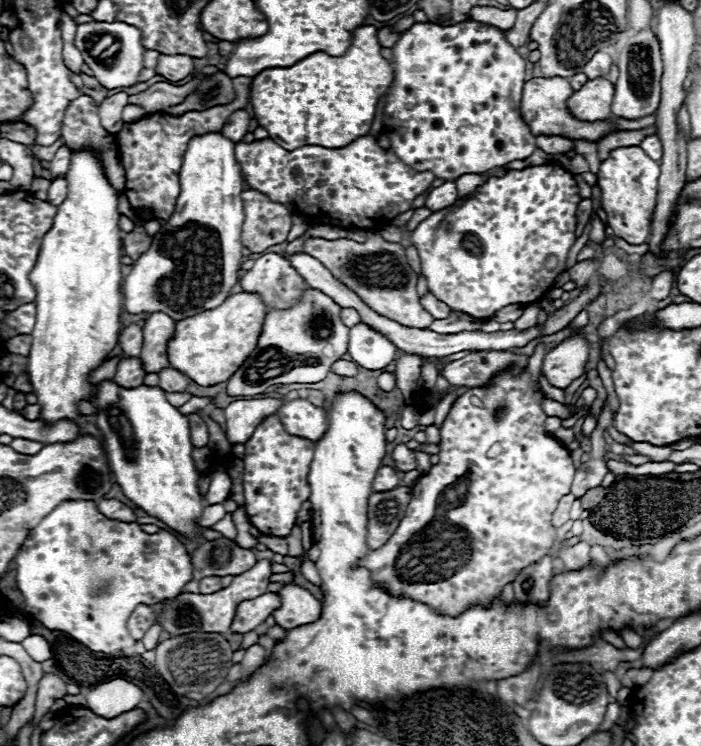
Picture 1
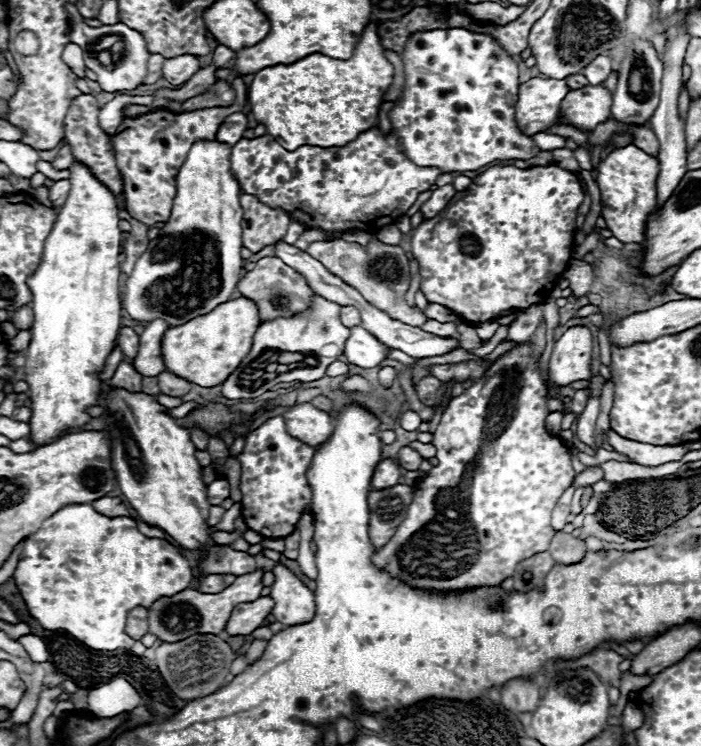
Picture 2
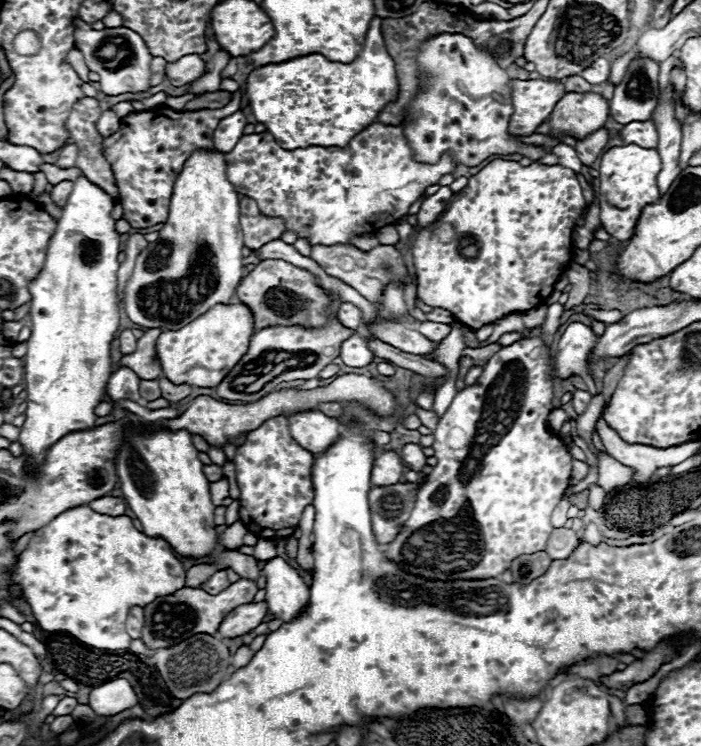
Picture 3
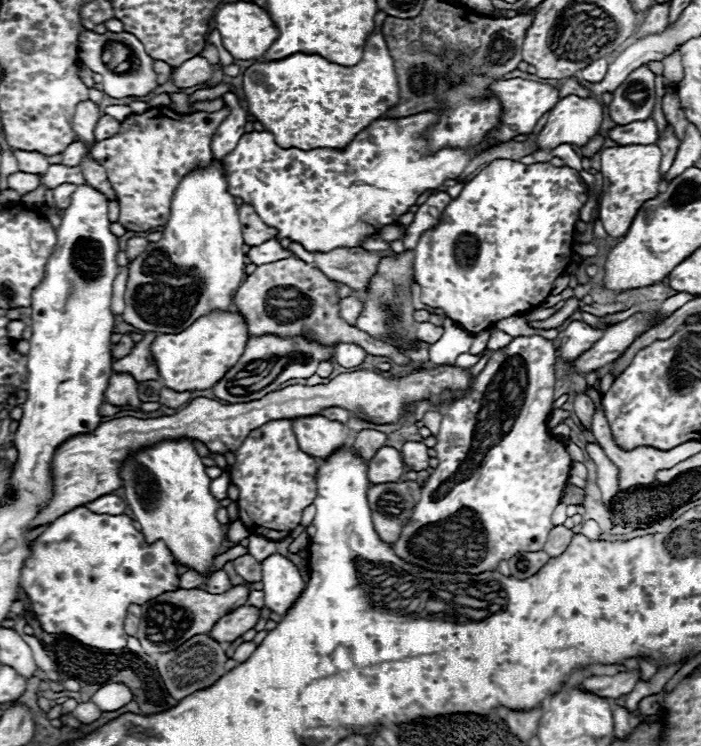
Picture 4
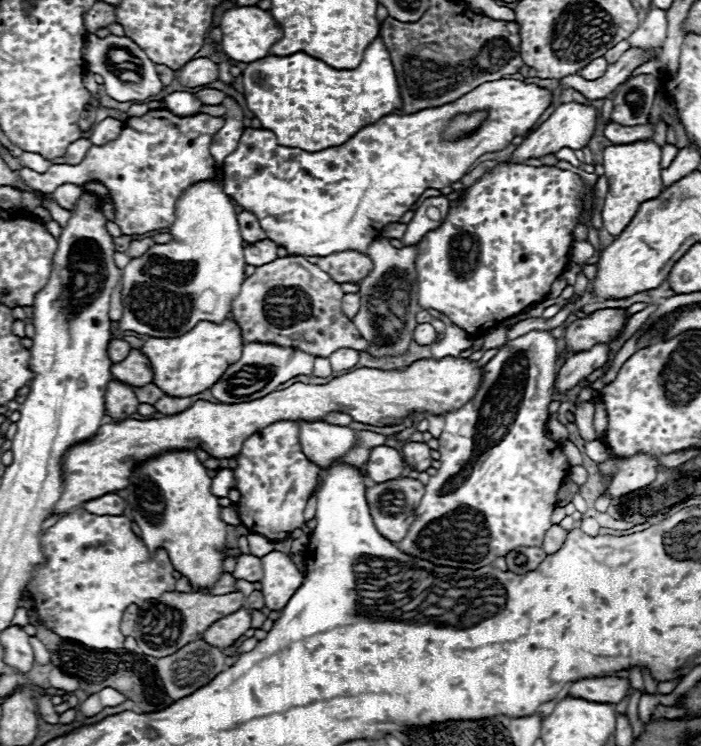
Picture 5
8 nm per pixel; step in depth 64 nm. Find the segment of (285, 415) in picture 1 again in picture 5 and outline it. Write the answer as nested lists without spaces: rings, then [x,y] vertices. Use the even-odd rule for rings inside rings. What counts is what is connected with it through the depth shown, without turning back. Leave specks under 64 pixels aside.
[[[322,420],[298,424],[302,450],[318,468],[330,468],[334,462],[342,460],[358,442],[358,434],[350,428],[330,426]]]

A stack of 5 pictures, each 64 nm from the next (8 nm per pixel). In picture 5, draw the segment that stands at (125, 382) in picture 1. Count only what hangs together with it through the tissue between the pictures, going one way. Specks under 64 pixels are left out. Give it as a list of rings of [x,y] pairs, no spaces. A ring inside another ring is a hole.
[[[110,380],[106,390],[106,416],[110,416],[112,422],[124,422],[132,418],[132,414],[138,410],[138,404],[140,402],[128,384]]]

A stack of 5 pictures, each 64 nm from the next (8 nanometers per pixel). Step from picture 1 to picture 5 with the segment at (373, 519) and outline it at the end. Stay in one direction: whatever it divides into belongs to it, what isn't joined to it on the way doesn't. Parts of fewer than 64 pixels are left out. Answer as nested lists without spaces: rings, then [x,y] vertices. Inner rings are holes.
[[[396,478],[366,488],[366,500],[376,528],[384,538],[400,542],[414,522],[414,510],[424,496],[424,484],[412,478]]]

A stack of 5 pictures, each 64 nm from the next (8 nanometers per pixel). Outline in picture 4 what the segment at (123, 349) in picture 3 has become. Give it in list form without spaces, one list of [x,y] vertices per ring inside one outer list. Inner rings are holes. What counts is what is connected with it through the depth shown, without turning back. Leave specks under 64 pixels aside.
[[[124,334],[124,336],[122,336],[122,340],[120,340],[118,344],[114,344],[114,346],[112,346],[112,358],[114,358],[114,360],[124,358],[124,356],[128,356],[128,354],[130,354],[130,350],[132,350],[132,348],[134,348],[132,338],[130,338],[128,334]]]

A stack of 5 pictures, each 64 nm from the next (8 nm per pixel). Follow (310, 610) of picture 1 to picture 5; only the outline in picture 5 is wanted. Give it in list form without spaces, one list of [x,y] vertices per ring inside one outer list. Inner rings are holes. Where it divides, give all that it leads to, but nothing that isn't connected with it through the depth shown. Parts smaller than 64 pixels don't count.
[[[278,550],[262,556],[262,566],[264,578],[260,580],[260,584],[264,602],[266,606],[270,606],[270,610],[282,610],[292,594],[300,588],[304,576],[296,568],[296,564]]]

